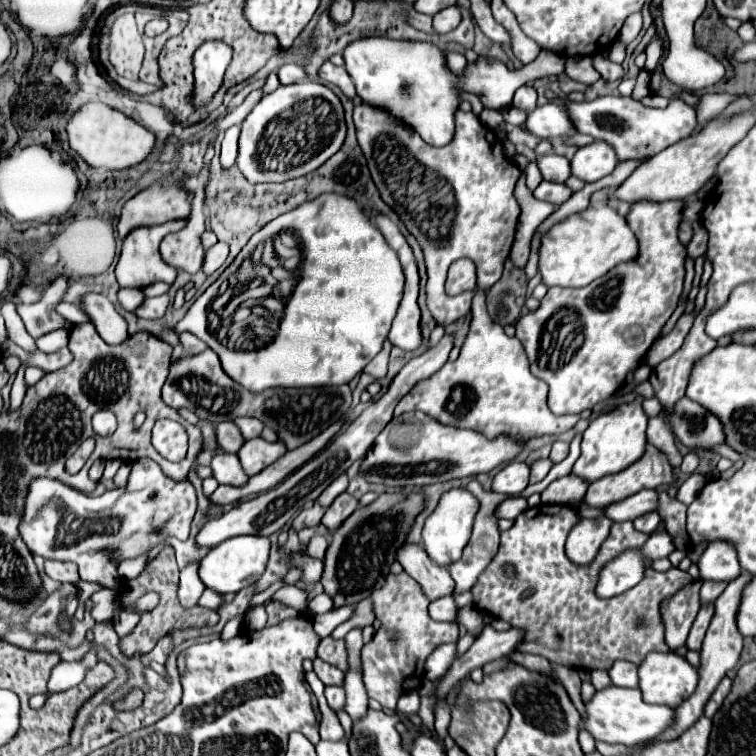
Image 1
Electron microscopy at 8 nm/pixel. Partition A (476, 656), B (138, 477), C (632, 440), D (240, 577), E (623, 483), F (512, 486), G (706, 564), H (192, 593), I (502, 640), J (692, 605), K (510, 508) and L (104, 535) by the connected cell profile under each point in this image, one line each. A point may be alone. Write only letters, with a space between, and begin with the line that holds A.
A I
B L
C
D
E
F
G
H
J
K

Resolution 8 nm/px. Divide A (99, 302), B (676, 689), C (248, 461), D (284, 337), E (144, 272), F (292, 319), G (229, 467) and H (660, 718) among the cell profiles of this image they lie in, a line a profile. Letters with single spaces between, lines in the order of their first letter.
A
B
C
D F
E
G
H

